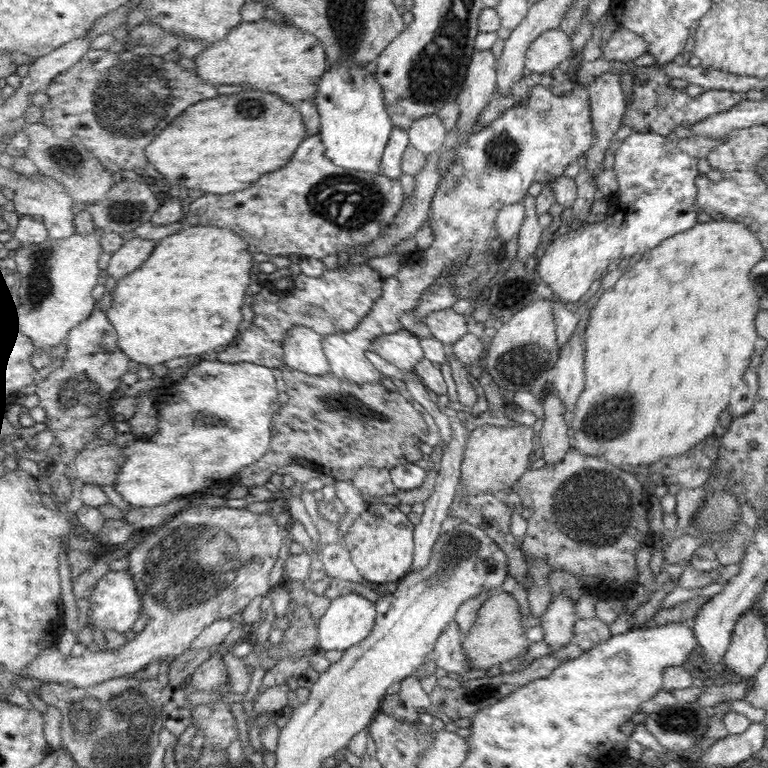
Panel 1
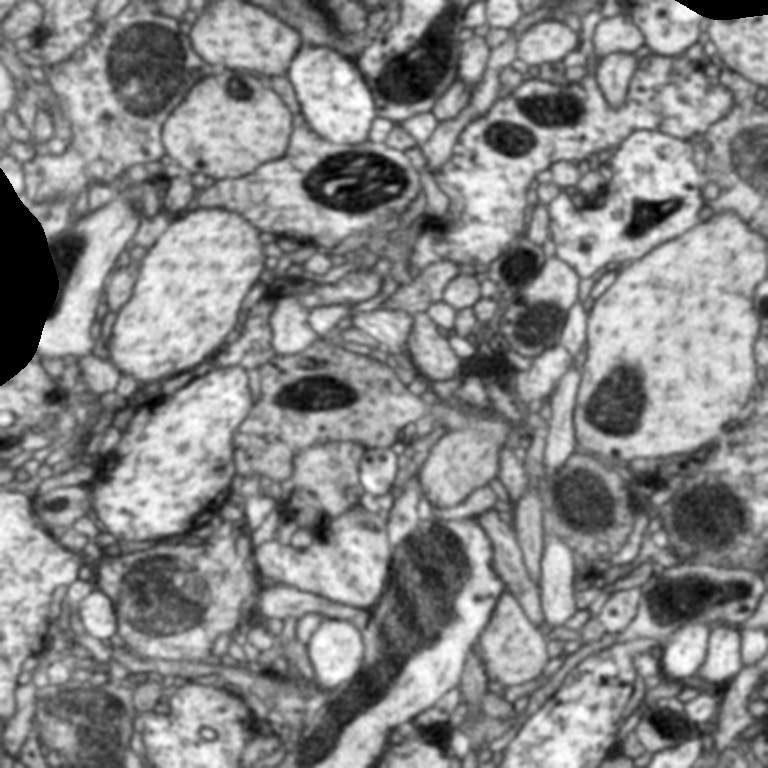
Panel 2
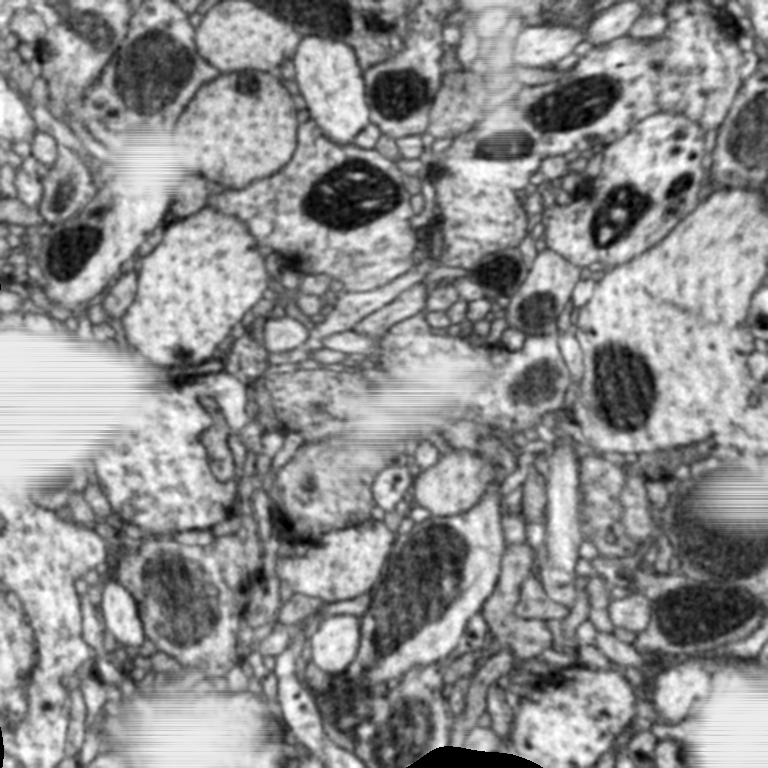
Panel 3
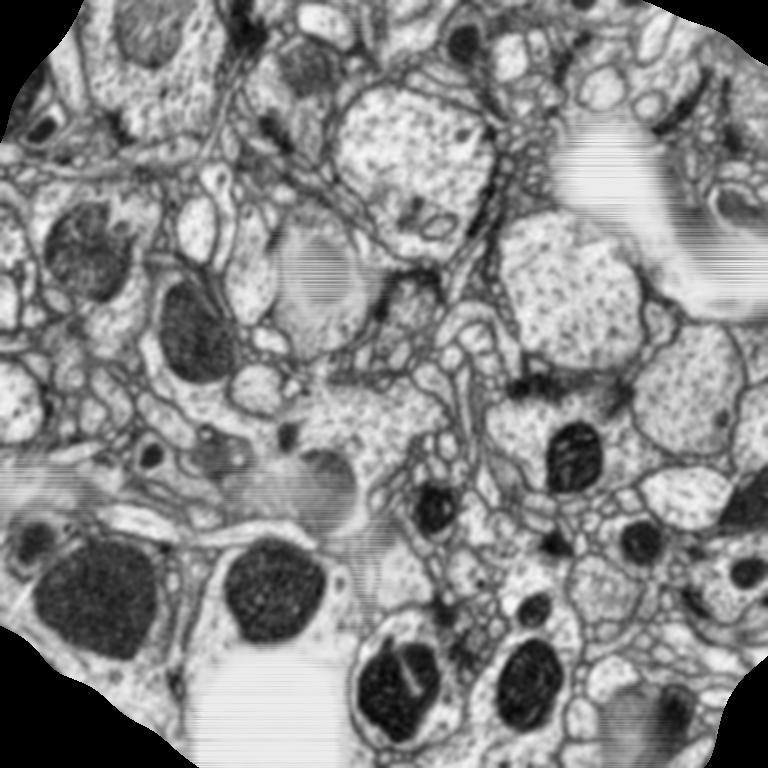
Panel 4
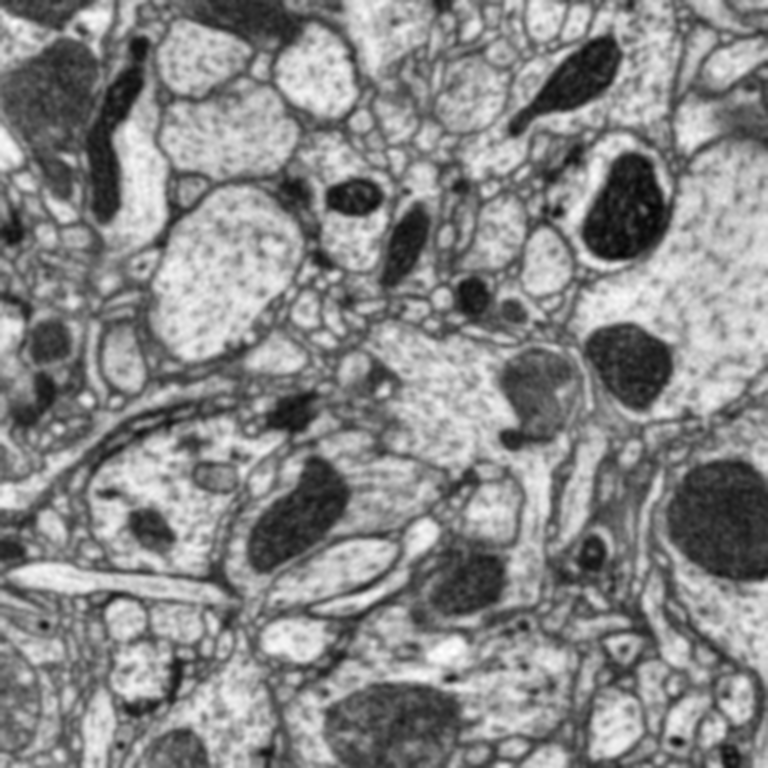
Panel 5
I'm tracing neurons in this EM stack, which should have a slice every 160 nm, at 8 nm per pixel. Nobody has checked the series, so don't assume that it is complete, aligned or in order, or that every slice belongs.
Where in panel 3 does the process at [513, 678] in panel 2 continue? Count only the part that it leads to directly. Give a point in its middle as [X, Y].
[525, 638]

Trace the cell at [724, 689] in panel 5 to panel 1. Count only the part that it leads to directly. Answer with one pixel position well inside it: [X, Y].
[750, 650]

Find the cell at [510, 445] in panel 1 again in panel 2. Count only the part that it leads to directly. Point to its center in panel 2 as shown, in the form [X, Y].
[467, 459]

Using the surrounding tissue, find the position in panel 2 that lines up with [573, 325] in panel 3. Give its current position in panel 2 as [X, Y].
[582, 326]

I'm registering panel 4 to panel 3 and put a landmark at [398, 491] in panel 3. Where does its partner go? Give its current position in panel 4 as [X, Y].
[282, 353]

